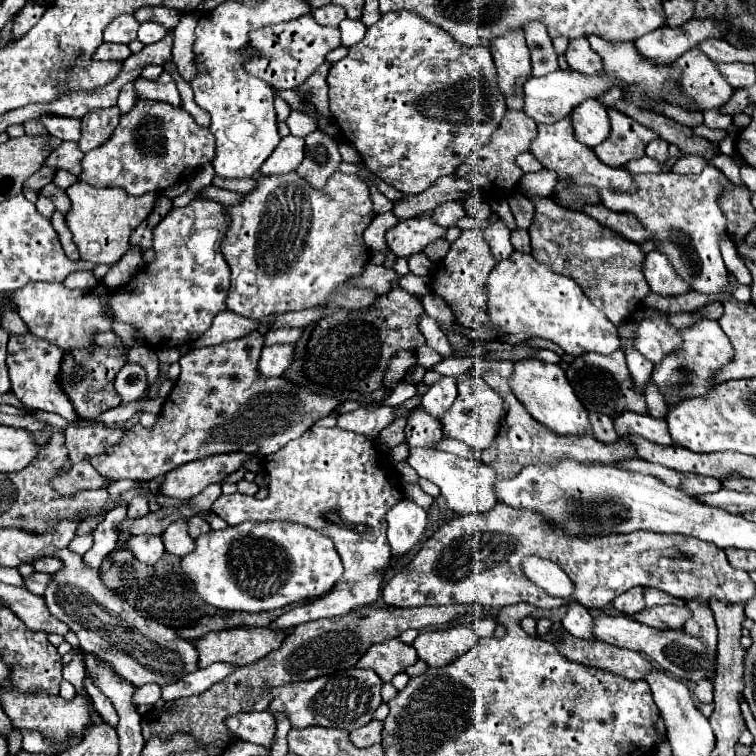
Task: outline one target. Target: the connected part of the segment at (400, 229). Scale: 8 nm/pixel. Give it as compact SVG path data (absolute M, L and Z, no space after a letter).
M412 217L400 221L396 227L388 229L386 243L398 257L408 257L412 253L424 251L426 245L444 237L446 229L434 223L430 217Z

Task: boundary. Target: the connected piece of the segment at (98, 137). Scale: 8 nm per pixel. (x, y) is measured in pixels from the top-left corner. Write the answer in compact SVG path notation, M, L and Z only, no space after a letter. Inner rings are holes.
M118 105L102 111L90 111L90 115L84 115L80 119L82 123L82 139L80 139L80 149L82 153L100 147L114 131L120 119L120 109Z

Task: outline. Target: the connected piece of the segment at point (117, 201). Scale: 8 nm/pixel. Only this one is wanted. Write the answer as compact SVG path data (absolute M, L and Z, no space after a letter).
M84 181L70 185L66 189L66 195L70 199L66 225L72 233L72 241L80 251L80 259L92 261L96 265L98 263L112 265L124 255L124 251L130 247L128 239L132 229L136 229L148 217L156 201L154 193L134 197L122 189L98 189L98 187L90 187Z

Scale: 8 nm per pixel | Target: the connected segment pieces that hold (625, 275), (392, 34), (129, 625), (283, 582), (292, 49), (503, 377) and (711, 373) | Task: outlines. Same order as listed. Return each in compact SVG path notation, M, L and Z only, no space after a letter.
M534 197L532 201L536 205L536 215L528 231L532 239L532 257L548 265L554 273L572 277L614 325L626 321L630 311L638 307L650 291L642 273L644 251L618 233L602 227L586 213L560 207L554 199Z
M410 11L386 13L386 15L380 17L378 23L374 23L372 27L368 27L364 39L360 43L352 45L348 49L348 55L332 65L332 69L328 73L328 96L333 121L335 121L334 124L342 129L342 131L346 131L346 139L358 149L358 153L364 159L364 165L372 173L376 173L382 181L386 181L388 185L396 187L402 193L420 193L420 191L428 189L438 177L450 175L450 171L454 171L470 155L470 151L480 149L480 147L484 147L490 141L492 131L500 125L500 121L504 117L504 111L506 111L504 97L498 93L496 69L494 69L494 61L492 61L490 49L488 47L458 45L446 31L438 29L436 25L424 21L422 17L418 17L416 13L410 13Z
M60 549L56 551L56 557L64 561L64 569L54 573L54 581L46 589L44 599L50 613L78 635L84 651L108 661L136 687L146 683L158 683L164 687L198 669L198 653L190 641L180 639L172 627L138 615L126 601L114 595L114 591L104 587L98 571L86 567L80 555Z
M244 521L224 531L200 535L194 551L182 557L182 569L206 603L224 611L246 613L272 611L316 599L328 593L344 571L334 543L326 535L284 521Z
M302 15L292 21L266 25L252 31L248 49L256 55L244 61L244 69L276 89L294 89L302 85L324 63L326 55L336 47L340 47L338 27L322 27L314 21L312 15Z
M482 361L480 367L488 369L488 373L484 375L486 383L492 389L496 389L504 399L504 419L502 419L502 427L496 437L496 443L490 449L478 451L476 461L494 467L498 473L498 479L516 477L524 467L528 467L532 463L540 463L540 461L550 461L550 459L566 459L568 457L568 459L578 459L578 461L618 463L618 461L638 457L634 451L634 445L630 445L630 441L626 441L626 439L618 439L614 443L602 443L592 433L580 435L580 437L564 437L564 435L552 433L550 429L544 429L540 423L536 423L536 419L532 419L532 415L526 411L526 407L512 393L510 379L512 379L514 365L510 361L496 361L496 363Z
M698 321L688 329L682 329L682 349L668 355L660 365L656 365L652 373L652 381L660 389L660 393L666 397L668 403L678 403L692 397L704 397L710 389L716 387L716 373L722 371L724 365L728 365L734 357L734 347L730 345L726 333L718 325L718 321Z

